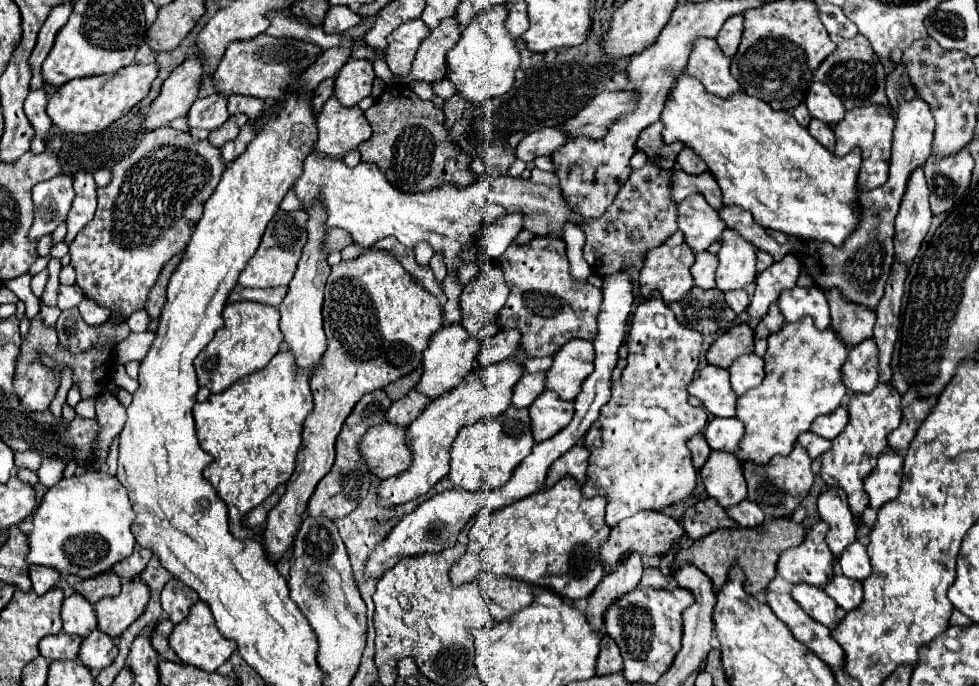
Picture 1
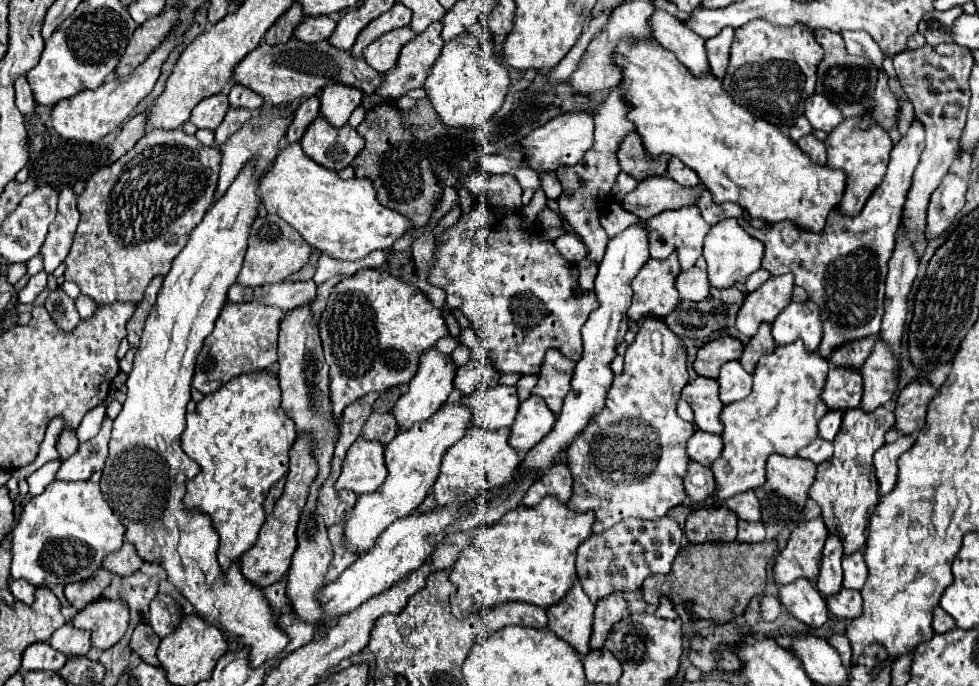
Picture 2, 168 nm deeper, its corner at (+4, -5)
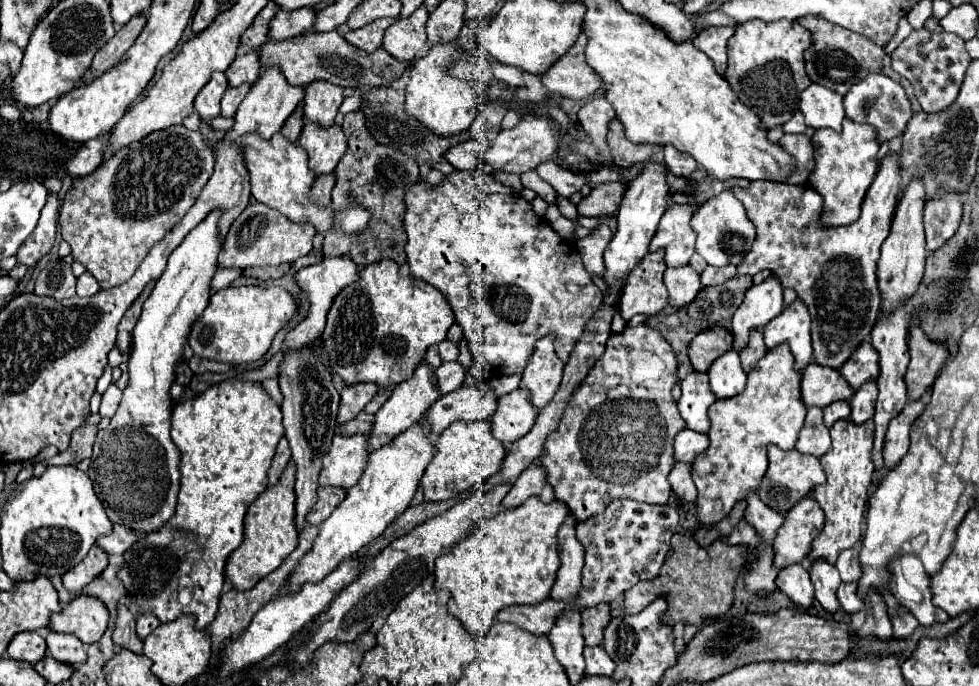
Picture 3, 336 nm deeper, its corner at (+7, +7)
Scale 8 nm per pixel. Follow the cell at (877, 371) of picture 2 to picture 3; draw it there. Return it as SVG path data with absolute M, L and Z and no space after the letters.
M867 382L851 398L851 420L859 426L873 418L873 406L877 400L877 382Z

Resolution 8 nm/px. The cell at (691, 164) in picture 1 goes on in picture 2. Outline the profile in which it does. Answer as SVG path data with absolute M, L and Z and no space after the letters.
M670 158L668 162L668 176L676 180L682 186L696 186L700 184L700 178L696 176L694 170L690 170L686 164L682 164L678 158Z

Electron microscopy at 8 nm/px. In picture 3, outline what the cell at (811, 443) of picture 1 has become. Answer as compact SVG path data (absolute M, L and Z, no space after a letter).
M809 408L805 424L799 432L799 440L795 448L803 454L811 454L815 458L821 458L831 448L831 438L827 434L827 428L823 424L823 412L819 408Z

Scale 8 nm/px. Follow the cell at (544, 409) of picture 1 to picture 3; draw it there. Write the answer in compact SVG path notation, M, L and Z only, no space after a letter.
M515 390L497 400L497 410L493 414L491 432L499 442L515 442L525 436L537 420L537 412L531 406L529 390Z

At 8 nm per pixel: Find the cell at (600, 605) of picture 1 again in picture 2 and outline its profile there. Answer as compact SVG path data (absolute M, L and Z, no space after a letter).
M624 592L610 594L610 598L602 598L596 602L594 610L594 624L592 624L592 638L590 638L590 650L598 650L604 646L606 636L610 628L628 614L628 602L624 598Z

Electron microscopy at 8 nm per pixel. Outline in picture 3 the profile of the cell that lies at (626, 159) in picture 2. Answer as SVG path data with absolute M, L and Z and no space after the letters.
M617 118L613 122L609 122L607 146L611 150L613 162L617 166L623 166L623 168L629 168L629 166L635 166L635 164L643 164L649 158L655 158L655 156L661 154L661 146L629 142L625 138L625 130L623 130L621 122L617 122Z

